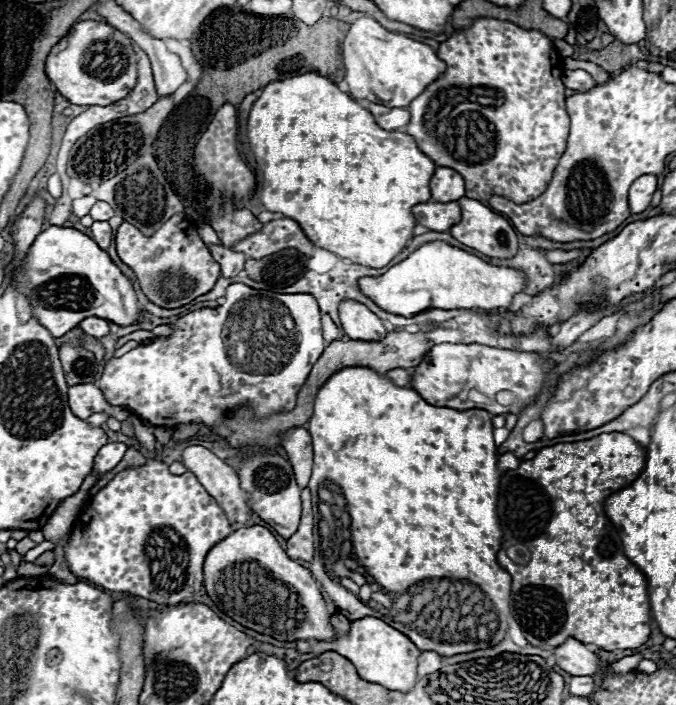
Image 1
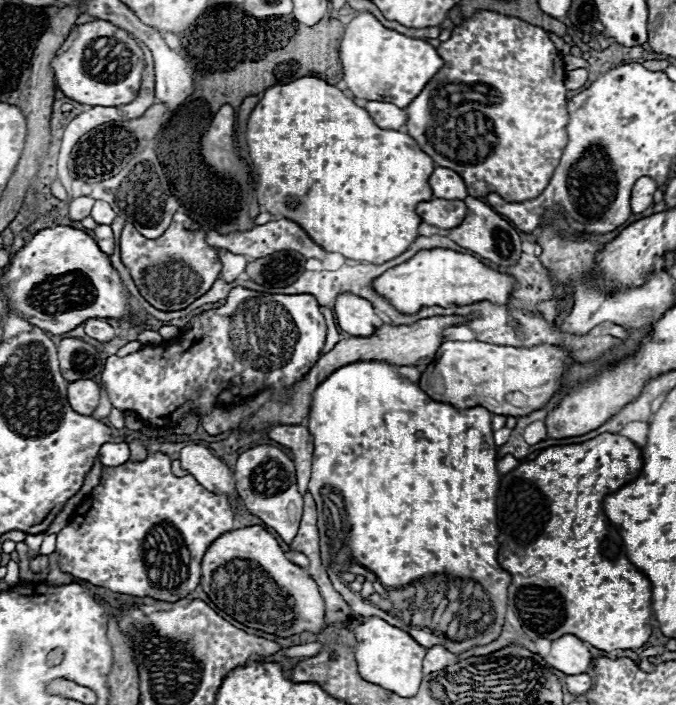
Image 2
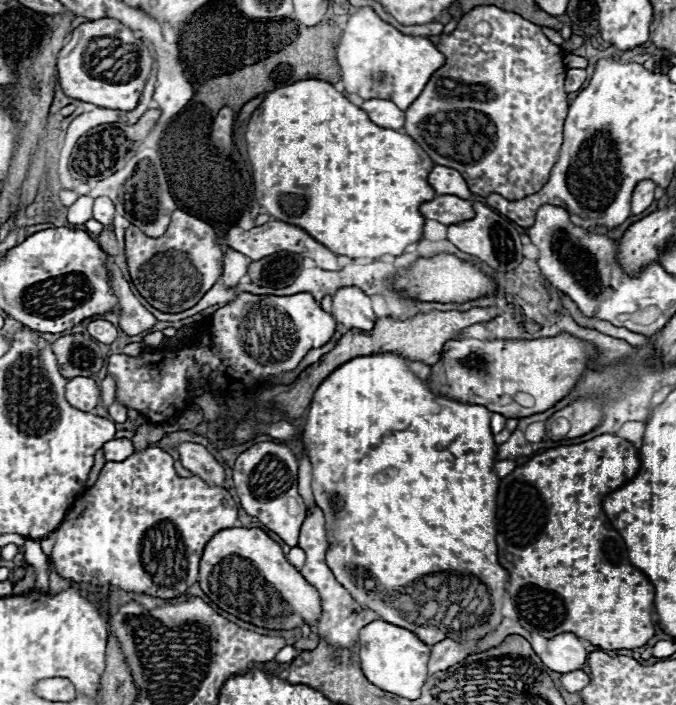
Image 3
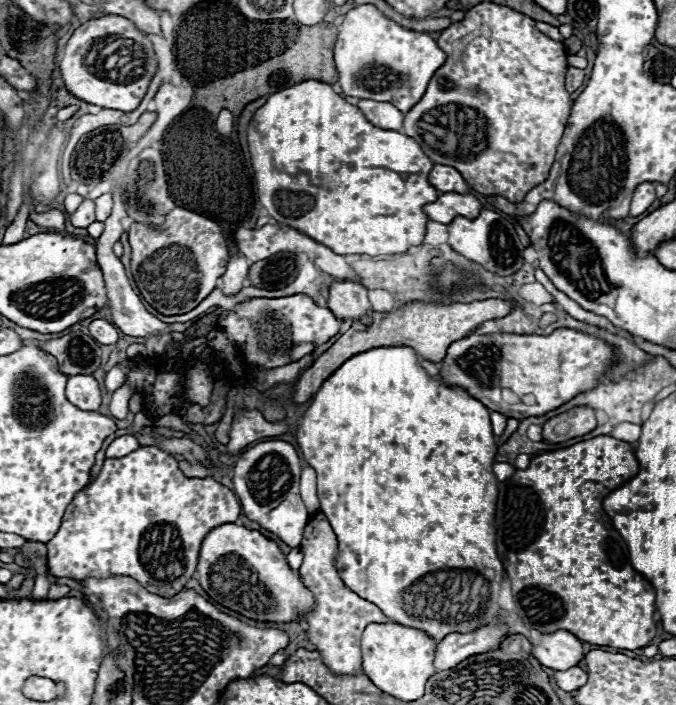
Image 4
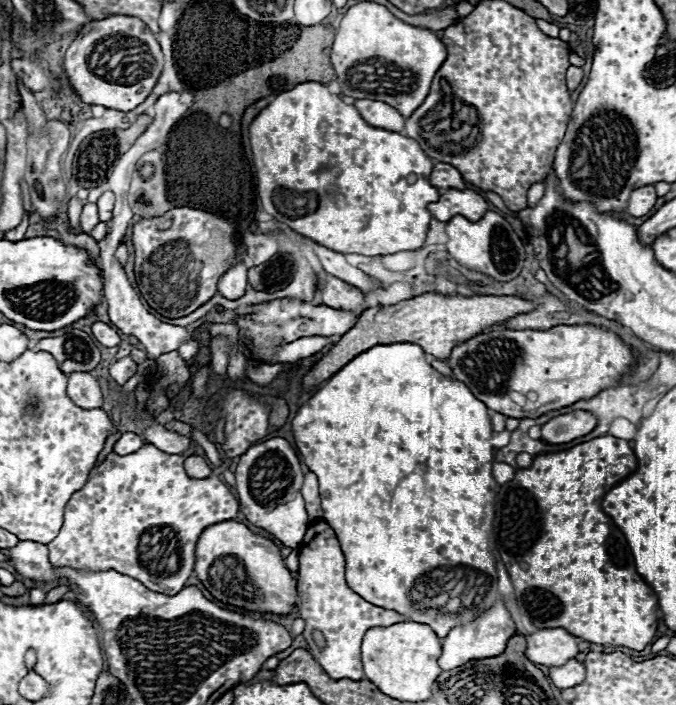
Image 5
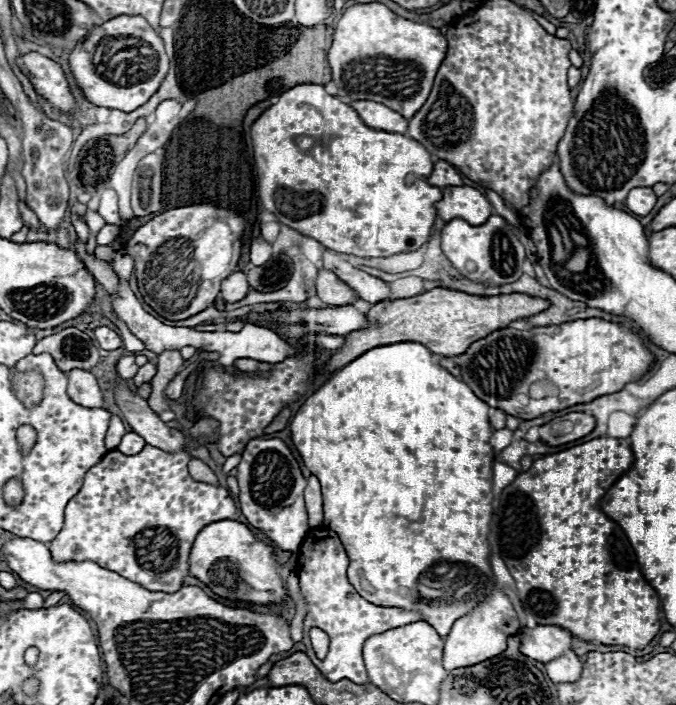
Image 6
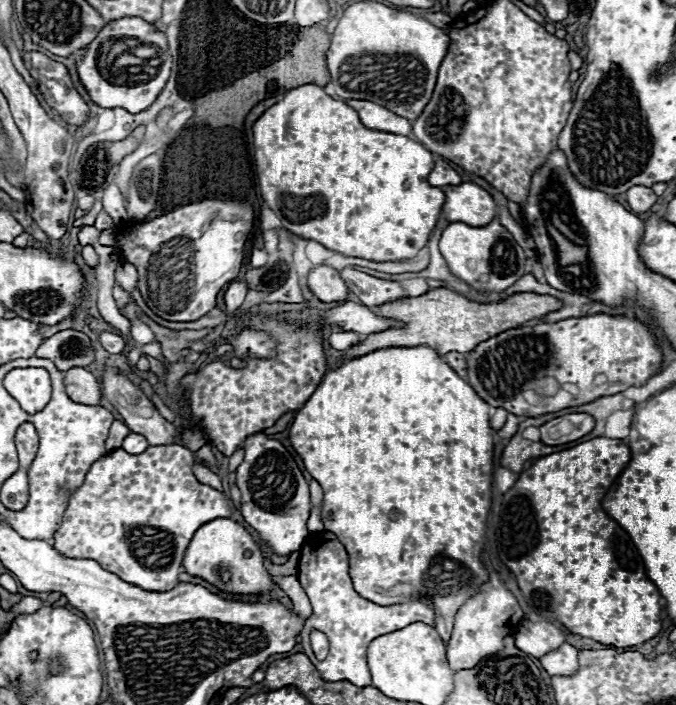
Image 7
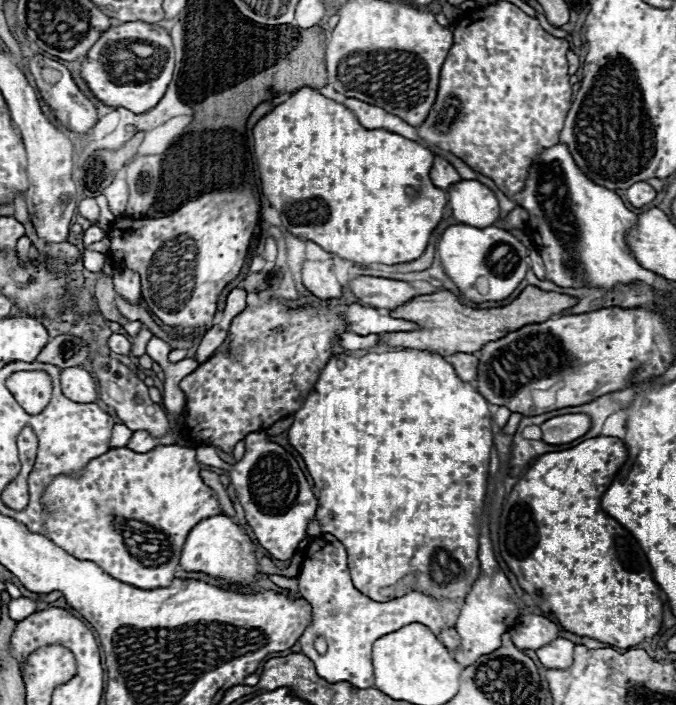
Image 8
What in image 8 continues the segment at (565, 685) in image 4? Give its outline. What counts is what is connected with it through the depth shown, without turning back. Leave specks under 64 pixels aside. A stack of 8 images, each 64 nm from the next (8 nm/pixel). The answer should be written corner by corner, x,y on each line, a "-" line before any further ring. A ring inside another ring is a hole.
556,638
550,644
536,650
540,662
546,668
568,668
568,664
572,664
572,652
574,644
566,638

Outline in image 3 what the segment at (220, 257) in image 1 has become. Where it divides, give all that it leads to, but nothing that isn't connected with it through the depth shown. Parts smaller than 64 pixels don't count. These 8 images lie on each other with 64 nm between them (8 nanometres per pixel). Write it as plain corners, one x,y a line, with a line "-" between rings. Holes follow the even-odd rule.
226,250
224,254
224,274
220,276
224,288
236,288
240,278
248,272
250,260
246,256
240,256
240,252

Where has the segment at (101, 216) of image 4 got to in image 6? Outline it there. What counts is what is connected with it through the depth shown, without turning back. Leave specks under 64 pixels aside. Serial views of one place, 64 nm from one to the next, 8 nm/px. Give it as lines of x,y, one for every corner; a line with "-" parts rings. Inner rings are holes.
108,188
104,190
102,198
100,198
100,208
98,212
106,218
108,224
120,224
120,212
118,212
118,194

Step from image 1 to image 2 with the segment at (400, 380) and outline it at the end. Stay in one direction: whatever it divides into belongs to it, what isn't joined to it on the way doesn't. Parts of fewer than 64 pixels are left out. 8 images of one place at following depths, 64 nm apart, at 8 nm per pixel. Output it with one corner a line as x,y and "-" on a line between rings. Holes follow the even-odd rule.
401,366
398,368
398,373
412,382
417,382
424,368
422,366

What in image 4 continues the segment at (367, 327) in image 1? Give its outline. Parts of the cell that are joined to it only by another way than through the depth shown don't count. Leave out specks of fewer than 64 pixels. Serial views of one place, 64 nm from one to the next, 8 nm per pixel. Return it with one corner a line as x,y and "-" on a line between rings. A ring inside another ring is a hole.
332,282
328,288
328,308
332,308
338,318
352,318
354,322
364,320
370,324
370,318
366,318
372,310
368,302
368,290
360,284

